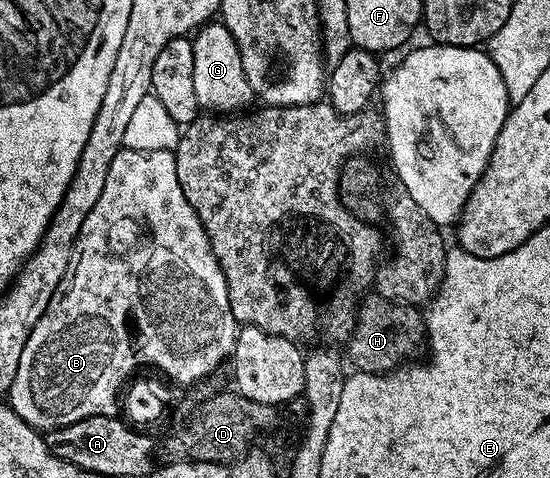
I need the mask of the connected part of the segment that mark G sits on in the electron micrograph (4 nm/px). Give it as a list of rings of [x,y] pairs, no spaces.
[[[224,22],[202,24],[192,37],[195,54],[195,98],[198,109],[209,114],[237,114],[250,107],[255,97],[247,74],[243,74],[243,58],[235,38]]]

